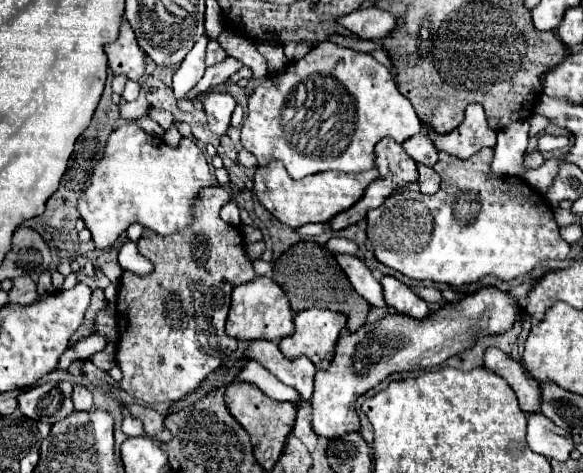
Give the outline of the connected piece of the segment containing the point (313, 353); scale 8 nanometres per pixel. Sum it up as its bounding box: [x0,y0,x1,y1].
[279,309,347,369]

